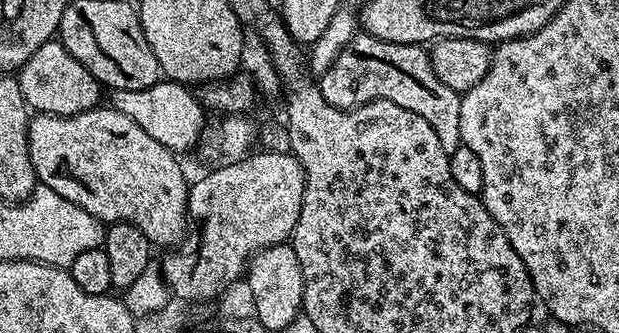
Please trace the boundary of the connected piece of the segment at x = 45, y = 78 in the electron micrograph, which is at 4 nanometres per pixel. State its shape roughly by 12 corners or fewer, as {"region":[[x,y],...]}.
{"region":[[43,43],[16,74],[30,110],[79,115],[103,86],[61,46]]}

